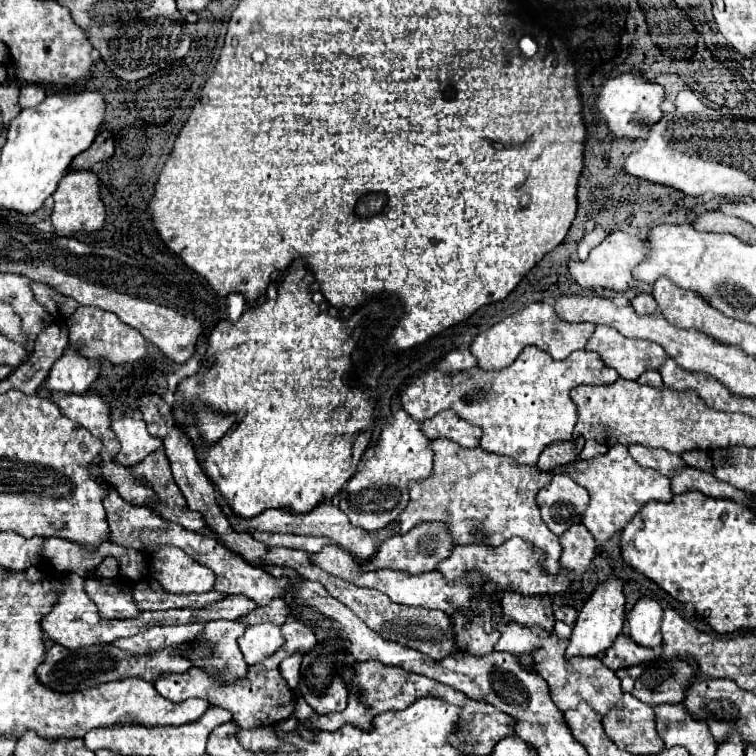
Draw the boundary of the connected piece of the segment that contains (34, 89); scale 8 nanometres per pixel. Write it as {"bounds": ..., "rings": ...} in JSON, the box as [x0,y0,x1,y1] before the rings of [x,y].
{"bounds":[18,85,46,109],"rings":[[[22,85],[18,103],[22,109],[34,109],[36,105],[40,105],[40,101],[44,101],[44,97],[46,93],[42,85]]]}

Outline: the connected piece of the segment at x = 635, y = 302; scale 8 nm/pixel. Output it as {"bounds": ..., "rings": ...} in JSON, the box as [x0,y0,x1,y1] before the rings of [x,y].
{"bounds":[632,293,660,315],"rings":[[[640,293],[632,299],[632,307],[638,315],[654,315],[660,313],[660,305],[656,303],[656,299],[650,293]]]}

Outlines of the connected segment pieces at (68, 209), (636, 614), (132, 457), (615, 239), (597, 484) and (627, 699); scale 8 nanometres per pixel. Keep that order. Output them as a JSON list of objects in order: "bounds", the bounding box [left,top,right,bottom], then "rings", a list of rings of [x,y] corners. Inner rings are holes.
[{"bounds":[50,171,106,237],"rings":[[[68,171],[52,197],[54,197],[54,211],[50,215],[50,221],[56,235],[80,237],[80,235],[96,233],[102,229],[106,211],[98,195],[98,177],[92,171]]]},{"bounds":[628,597,662,649],"rings":[[[644,597],[640,599],[634,609],[628,615],[628,635],[644,647],[656,649],[662,643],[662,635],[660,635],[660,619],[662,619],[662,607]]]},{"bounds":[112,419,162,467],"rings":[[[120,419],[112,423],[112,431],[116,433],[116,439],[120,441],[120,451],[116,453],[114,461],[130,467],[140,463],[146,455],[150,455],[152,451],[162,449],[162,439],[152,437],[146,431],[146,423],[144,421],[134,421],[134,419]]]},{"bounds":[568,231,648,291],"rings":[[[624,231],[610,233],[598,247],[594,247],[586,261],[574,261],[570,259],[568,271],[582,287],[604,287],[614,291],[632,291],[638,283],[632,277],[632,269],[648,255],[648,241],[638,239],[636,235],[628,235]]]},{"bounds":[568,445,674,541],"rings":[[[612,445],[608,453],[590,461],[578,459],[576,463],[570,463],[568,475],[578,485],[584,485],[590,493],[590,503],[582,515],[582,523],[588,527],[596,541],[608,541],[614,533],[620,533],[644,503],[652,499],[668,503],[674,495],[670,489],[670,477],[638,465],[624,445]]]},{"bounds":[602,693,664,755],"rings":[[[628,693],[622,695],[622,707],[612,707],[612,711],[606,717],[602,717],[602,727],[618,749],[626,749],[630,753],[644,753],[644,755],[658,753],[664,749],[664,741],[656,729],[654,709]]]}]

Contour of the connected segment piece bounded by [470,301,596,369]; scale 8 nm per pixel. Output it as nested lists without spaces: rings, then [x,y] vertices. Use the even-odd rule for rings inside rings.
[[[538,301],[538,303],[528,305],[524,311],[518,311],[514,315],[506,317],[504,321],[492,325],[488,331],[480,333],[472,341],[470,351],[478,359],[478,367],[482,367],[482,369],[504,369],[528,345],[534,345],[534,347],[550,353],[554,359],[566,359],[572,351],[578,351],[578,349],[586,347],[588,337],[594,333],[594,327],[596,325],[592,325],[588,321],[568,323],[568,321],[564,321],[556,315],[556,311],[550,303]]]

